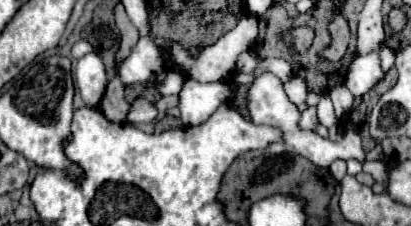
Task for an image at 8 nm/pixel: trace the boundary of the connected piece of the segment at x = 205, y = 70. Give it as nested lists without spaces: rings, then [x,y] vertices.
[[[243,16],[239,20],[239,24],[227,32],[223,38],[217,40],[215,46],[207,46],[205,50],[199,52],[197,58],[193,58],[181,44],[173,44],[171,46],[171,56],[175,58],[175,62],[189,72],[189,78],[197,80],[197,82],[219,82],[219,80],[225,80],[233,70],[235,70],[235,62],[237,62],[237,56],[245,50],[251,48],[251,44],[255,42],[257,38],[257,18],[253,16]]]

